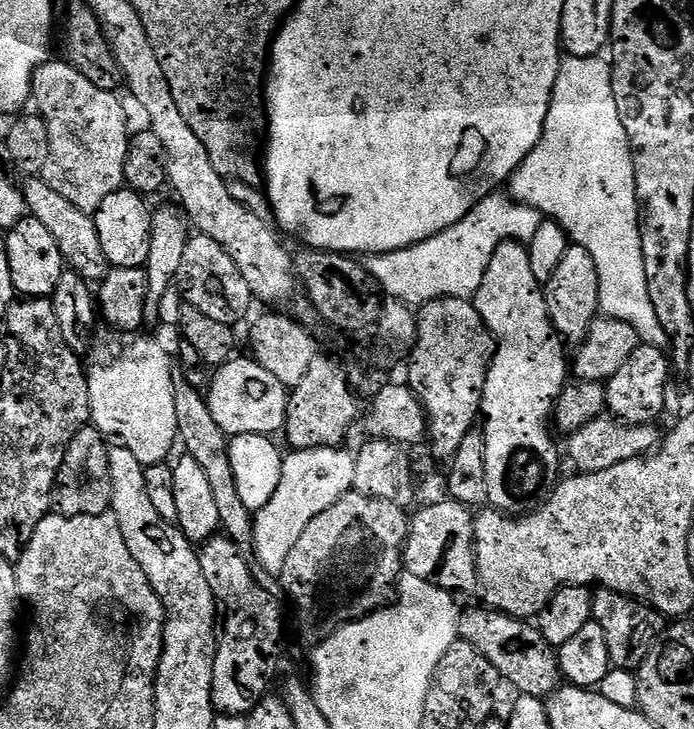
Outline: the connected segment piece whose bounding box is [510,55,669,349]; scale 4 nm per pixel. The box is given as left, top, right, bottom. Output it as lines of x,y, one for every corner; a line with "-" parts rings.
565,55
561,59
550,98
550,110
542,126
542,138
538,138
538,146
534,146
534,150
530,150
530,154
518,166
510,187
512,199
536,208
541,217
551,218
559,224
571,243
590,250
594,266
598,266
600,312
607,319
621,320
634,326
643,343
667,349
669,343
666,330
662,330
662,325
654,315
650,290
646,290
646,266
642,262
640,205
636,202
632,147
628,145
622,118
618,118
618,102
614,102
612,66
603,55
590,58

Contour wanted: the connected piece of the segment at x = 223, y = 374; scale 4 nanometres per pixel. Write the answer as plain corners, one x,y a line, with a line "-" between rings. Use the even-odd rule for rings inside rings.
233,358
227,364
219,365
215,369
212,389
207,389
206,392
214,422
218,422
218,426
222,426
230,438
242,434
268,436
279,433
283,429
288,409
289,389
254,358
247,359

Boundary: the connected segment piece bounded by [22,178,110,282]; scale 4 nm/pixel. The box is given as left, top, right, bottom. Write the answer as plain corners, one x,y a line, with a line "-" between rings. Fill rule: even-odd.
28,178
23,181
24,201
28,207
27,215
38,218
54,242
58,242
58,250
62,254
65,265
71,271
79,273
87,282
99,282
106,278
110,267
105,252
102,250
102,242
98,238
98,226
95,215
91,212
78,210
74,202
66,202
62,194
50,190
42,178

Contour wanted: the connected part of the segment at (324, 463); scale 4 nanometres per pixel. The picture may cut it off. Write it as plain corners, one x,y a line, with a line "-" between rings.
343,447
339,448
302,448
292,450
283,457
282,478
278,482
278,490
274,490
274,498
262,506
262,510
255,513
252,525
254,526
254,556
260,559
260,564
266,571
272,574
279,574
284,569
286,558
290,558
292,548
298,543
298,538
302,538
302,533
306,531
306,526
322,514
322,510
330,510
338,498
342,498
347,492
354,488
354,466
356,457
350,451
344,452

